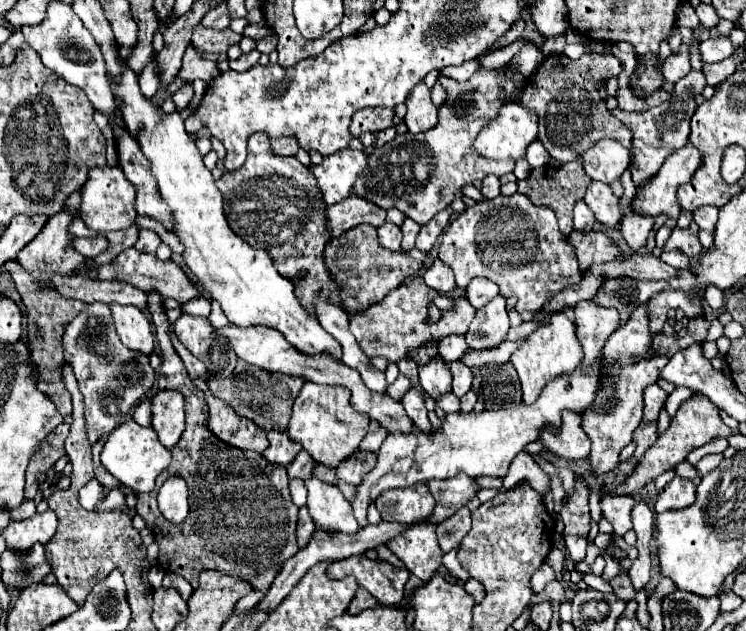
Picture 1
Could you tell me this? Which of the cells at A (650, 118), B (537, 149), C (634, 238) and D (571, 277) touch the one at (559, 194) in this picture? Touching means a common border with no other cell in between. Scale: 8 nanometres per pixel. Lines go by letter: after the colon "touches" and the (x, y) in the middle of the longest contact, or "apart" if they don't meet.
A: apart
B: touches (540, 167)
C: apart
D: touches (547, 206)

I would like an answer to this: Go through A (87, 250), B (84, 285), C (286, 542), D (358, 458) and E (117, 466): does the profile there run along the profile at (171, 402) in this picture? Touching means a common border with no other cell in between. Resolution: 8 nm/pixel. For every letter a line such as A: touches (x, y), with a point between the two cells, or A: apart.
A: apart
B: apart
C: touches (184, 416)
D: apart
E: touches (158, 438)

